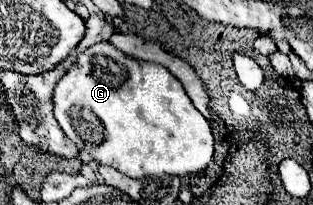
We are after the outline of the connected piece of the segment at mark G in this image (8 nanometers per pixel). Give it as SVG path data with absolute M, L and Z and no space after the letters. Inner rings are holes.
M107 41L79 53L77 63L57 83L53 103L55 119L79 151L87 151L97 163L109 165L131 179L195 175L213 159L213 135L209 121L195 109L191 97L187 97L187 91L183 89L183 83L163 65L129 57Z

